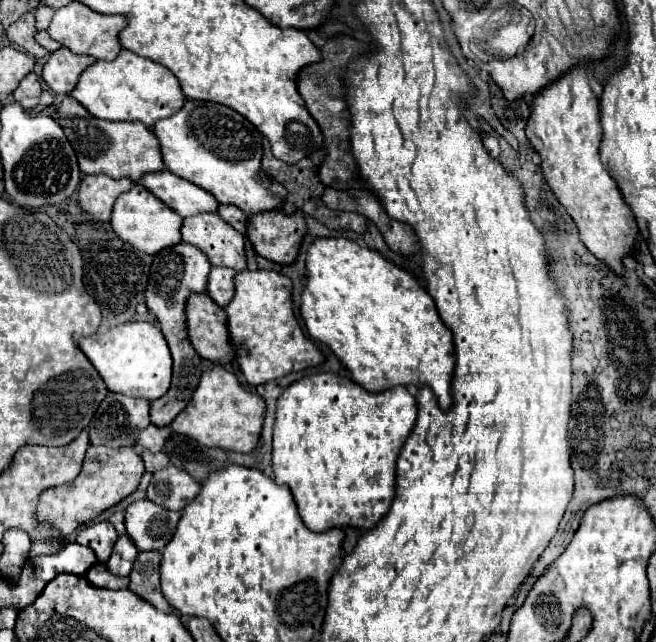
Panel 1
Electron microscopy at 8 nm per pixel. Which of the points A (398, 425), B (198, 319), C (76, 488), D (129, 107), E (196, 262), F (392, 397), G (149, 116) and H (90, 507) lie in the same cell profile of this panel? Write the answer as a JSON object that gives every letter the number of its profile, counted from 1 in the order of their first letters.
{"A":1,"B":2,"C":3,"D":4,"E":5,"F":1,"G":4,"H":3}

